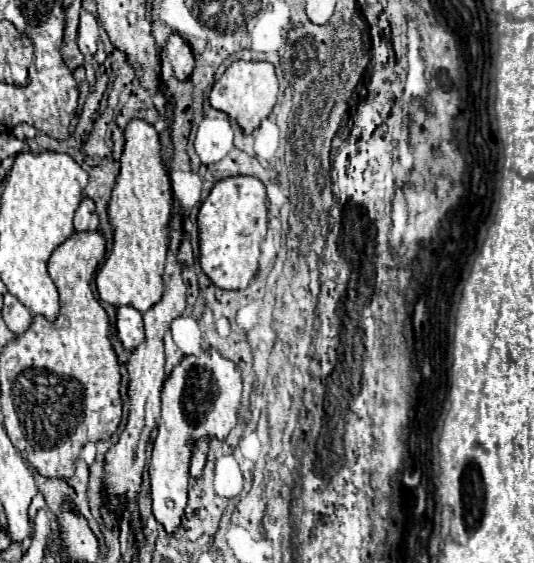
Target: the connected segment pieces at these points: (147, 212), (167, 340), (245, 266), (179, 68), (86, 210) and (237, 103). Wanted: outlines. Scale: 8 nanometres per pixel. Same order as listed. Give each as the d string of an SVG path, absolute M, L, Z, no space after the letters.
M132 120L124 132L126 144L120 156L120 174L108 202L108 220L114 230L112 252L96 274L96 290L102 302L132 306L146 312L164 292L164 262L168 248L168 218L172 190L166 166L160 160L160 140L152 124Z
M170 332L164 336L164 344L166 344L166 372L170 374L172 368L174 368L174 366L184 358L184 354L182 354L180 348L174 344Z
M232 176L216 182L198 212L200 268L216 288L242 290L258 272L260 244L266 236L266 188L252 176Z
M170 34L166 46L164 46L164 54L166 58L172 62L174 68L174 76L178 80L186 80L192 74L194 68L194 56L190 46L184 42L182 36L178 34Z
M84 198L74 214L74 230L76 232L94 232L98 228L98 216L92 206L92 200Z
M236 60L222 74L222 78L212 86L208 100L212 108L228 114L242 128L244 134L250 134L272 112L276 104L276 94L278 94L278 80L276 80L272 64Z

